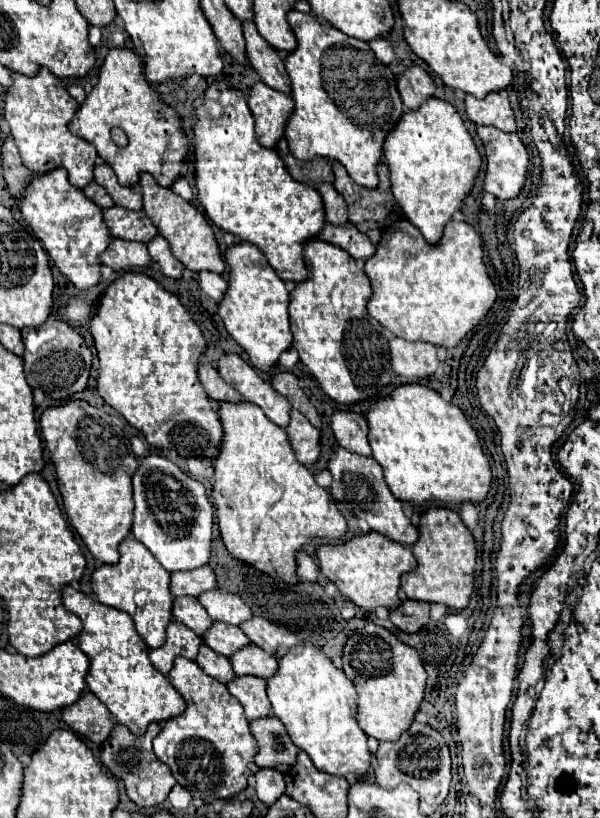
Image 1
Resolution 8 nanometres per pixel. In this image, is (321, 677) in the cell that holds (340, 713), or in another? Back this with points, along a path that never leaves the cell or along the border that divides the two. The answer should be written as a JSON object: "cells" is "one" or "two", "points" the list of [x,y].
{"cells":"one","points":[[331,695]]}

